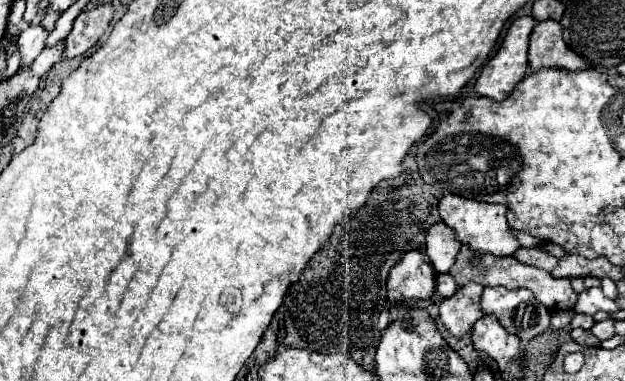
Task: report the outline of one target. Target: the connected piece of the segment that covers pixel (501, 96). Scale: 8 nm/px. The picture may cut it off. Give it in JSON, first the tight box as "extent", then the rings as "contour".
{"extent":[474,17,536,101],"contour":[[[518,17],[518,19],[512,21],[498,53],[482,67],[482,71],[476,79],[474,91],[478,95],[490,97],[490,99],[496,99],[496,101],[504,101],[514,91],[514,87],[520,83],[520,79],[524,79],[528,75],[528,67],[530,67],[528,65],[528,35],[530,35],[534,25],[536,25],[534,17]]]}

